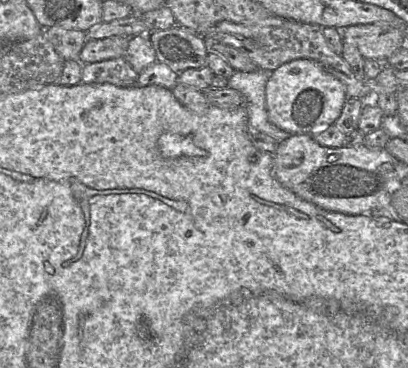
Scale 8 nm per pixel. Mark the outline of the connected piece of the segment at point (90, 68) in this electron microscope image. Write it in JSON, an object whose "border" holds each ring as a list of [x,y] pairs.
{"border":[[[115,58],[82,65],[81,82],[131,87],[136,85],[138,75],[124,58]]]}

